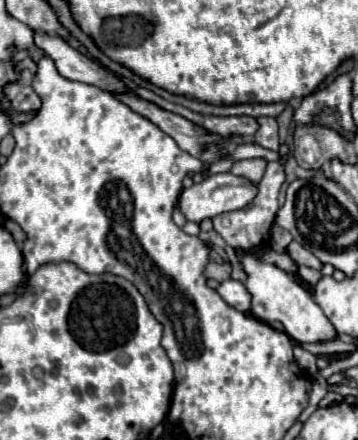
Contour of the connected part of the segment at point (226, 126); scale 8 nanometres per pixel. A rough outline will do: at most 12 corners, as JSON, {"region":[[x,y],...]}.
{"region":[[177,107],[179,115],[221,137],[253,135],[253,117],[203,117]]}

